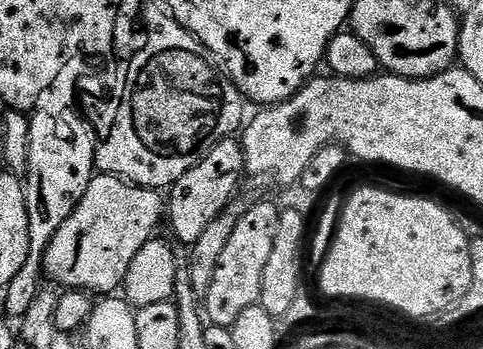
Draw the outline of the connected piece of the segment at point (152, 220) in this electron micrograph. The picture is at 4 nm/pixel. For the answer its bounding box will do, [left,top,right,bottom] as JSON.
[43,173,165,296]

